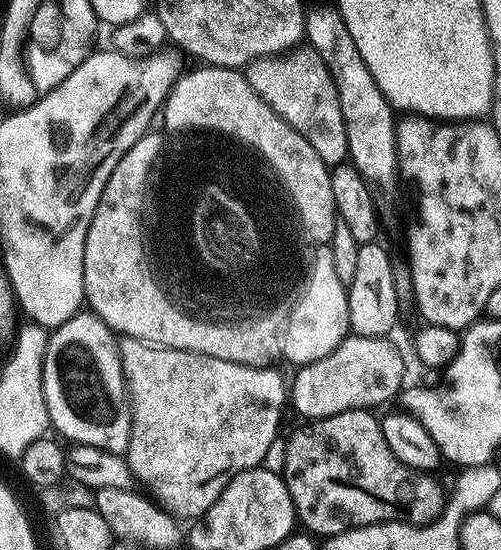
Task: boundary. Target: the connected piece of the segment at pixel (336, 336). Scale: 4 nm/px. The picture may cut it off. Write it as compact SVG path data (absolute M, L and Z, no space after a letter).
M324 248L317 249L300 298L290 312L288 327L284 329L283 361L293 362L296 368L314 364L314 360L330 356L330 352L334 352L334 348L338 348L338 344L342 344L342 340L349 334L348 288L345 279L340 279L335 256Z

